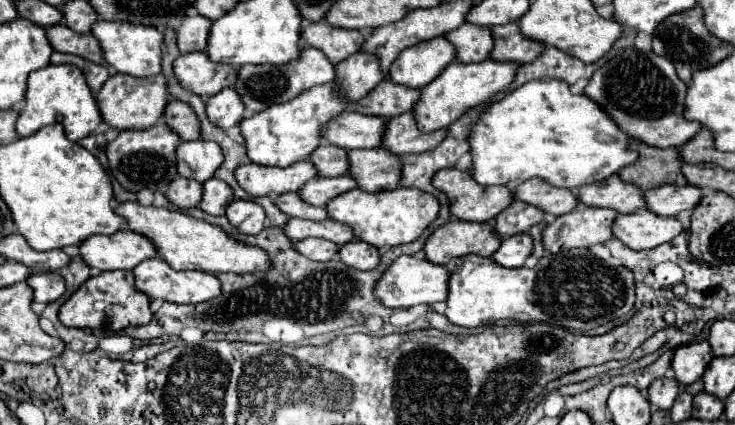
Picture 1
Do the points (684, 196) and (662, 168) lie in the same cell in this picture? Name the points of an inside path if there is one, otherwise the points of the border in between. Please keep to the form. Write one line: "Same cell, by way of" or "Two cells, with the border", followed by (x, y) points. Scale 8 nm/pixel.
Two cells, with the border (645, 190), (655, 189), (656, 187), (661, 186), (668, 186), (669, 184), (672, 184), (673, 186), (686, 186), (688, 184)

